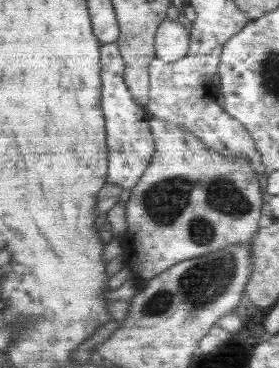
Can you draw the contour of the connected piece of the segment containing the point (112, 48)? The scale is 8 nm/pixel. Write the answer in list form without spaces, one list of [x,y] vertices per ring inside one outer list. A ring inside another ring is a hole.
[[[104,44],[100,53],[101,63],[105,63],[105,73],[101,73],[105,77],[105,117],[109,119],[108,182],[115,183],[122,189],[132,189],[140,182],[156,154],[153,139],[155,136],[149,127],[152,118],[143,104],[139,107],[133,95],[129,93],[128,84],[124,80],[125,65],[119,44]]]

